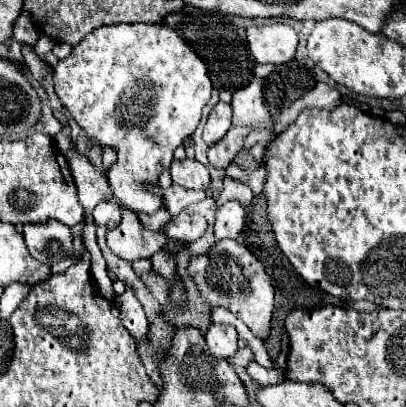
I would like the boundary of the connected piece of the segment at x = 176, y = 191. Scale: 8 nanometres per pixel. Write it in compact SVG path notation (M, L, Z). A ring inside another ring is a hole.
M147 184L149 192L163 198L163 206L169 210L171 216L177 216L181 210L185 210L185 206L195 204L199 200L205 198L205 192L197 192L197 190L185 190L177 184L171 184L169 188L161 188L157 184Z

